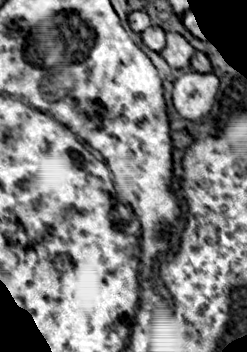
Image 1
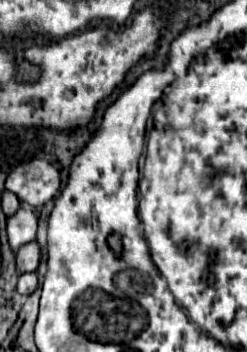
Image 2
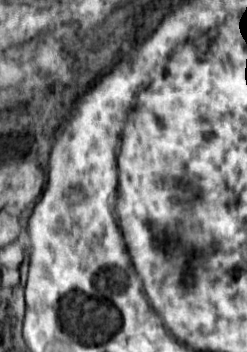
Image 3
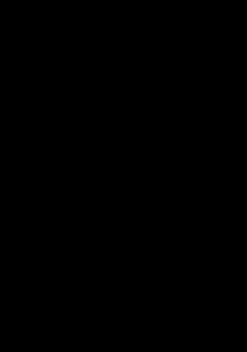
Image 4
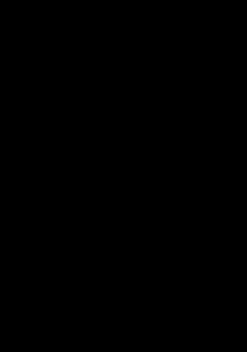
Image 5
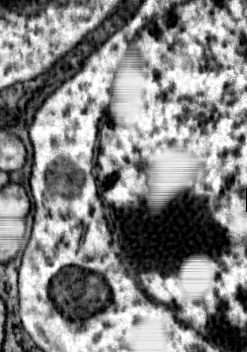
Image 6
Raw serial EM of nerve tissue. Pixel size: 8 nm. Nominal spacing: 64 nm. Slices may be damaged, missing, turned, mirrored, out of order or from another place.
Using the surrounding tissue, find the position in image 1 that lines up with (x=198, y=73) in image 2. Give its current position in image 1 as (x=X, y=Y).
(x=134, y=290)

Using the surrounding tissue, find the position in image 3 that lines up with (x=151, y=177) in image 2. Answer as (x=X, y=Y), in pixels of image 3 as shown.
(x=130, y=175)

